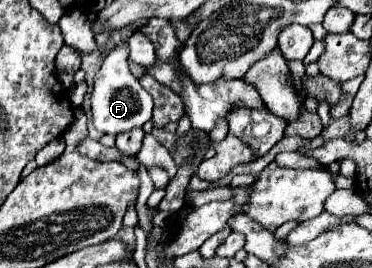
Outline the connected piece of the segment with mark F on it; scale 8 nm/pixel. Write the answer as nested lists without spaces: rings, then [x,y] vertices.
[[[117,46],[115,50],[111,50],[105,56],[105,60],[95,76],[95,82],[93,82],[93,94],[91,94],[93,126],[103,134],[127,132],[131,128],[137,128],[137,126],[143,126],[145,122],[149,122],[151,110],[153,110],[151,96],[143,90],[139,80],[129,70],[129,48]]]

